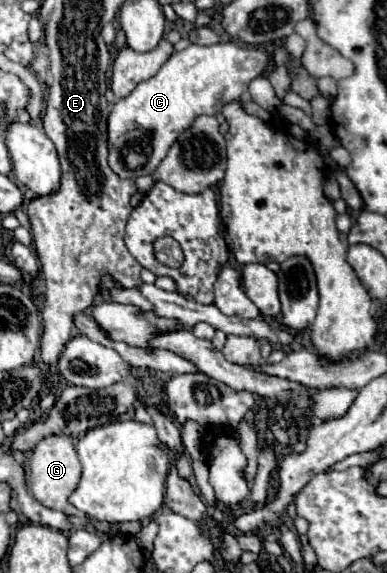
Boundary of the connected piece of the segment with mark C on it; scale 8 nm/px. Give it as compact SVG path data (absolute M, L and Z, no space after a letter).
M226 41L210 47L190 45L174 53L160 71L138 83L136 89L114 103L108 115L108 165L122 179L152 175L178 133L190 127L198 115L218 115L220 109L240 99L252 79L268 67L264 51Z

